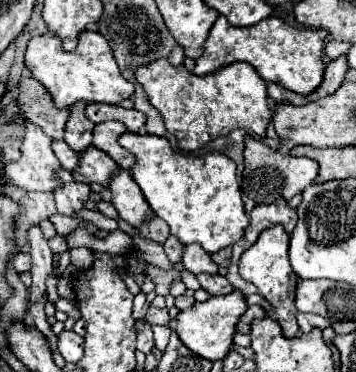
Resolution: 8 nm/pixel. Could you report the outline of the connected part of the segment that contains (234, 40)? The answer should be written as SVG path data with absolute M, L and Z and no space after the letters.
M218 16L218 20L214 22L214 26L202 46L204 54L196 60L194 74L204 76L204 74L210 74L232 62L248 62L250 66L254 66L254 70L260 74L262 80L276 82L290 92L308 96L324 80L326 36L328 36L328 32L322 28L300 30L274 16L268 16L268 18L260 20L258 24L246 26L246 28L230 26L224 16Z

